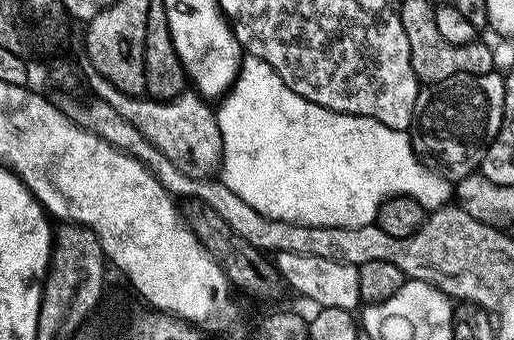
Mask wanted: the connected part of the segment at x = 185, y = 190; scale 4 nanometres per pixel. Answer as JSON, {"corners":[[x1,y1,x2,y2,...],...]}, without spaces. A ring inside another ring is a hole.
{"corners":[[115,123,115,131,111,127,99,127,103,131,103,140,114,145,120,151,133,156,148,171,154,175,155,179,173,197,180,199,194,198,205,201,211,209,216,209,225,221,229,222,230,228,255,248,264,252,291,251,302,255,325,257,329,260,339,260,340,263,361,264,369,261,389,261,393,265,403,263,403,269,407,267,407,247,403,243,393,241,389,233,385,233,379,227,365,229,364,227,339,227,339,235,335,235,337,226,305,226,273,220,265,215,257,213,247,202,237,197,222,180,201,180,192,179,187,174,181,174,172,161,161,154,153,144,144,138,143,134,131,123]]}

